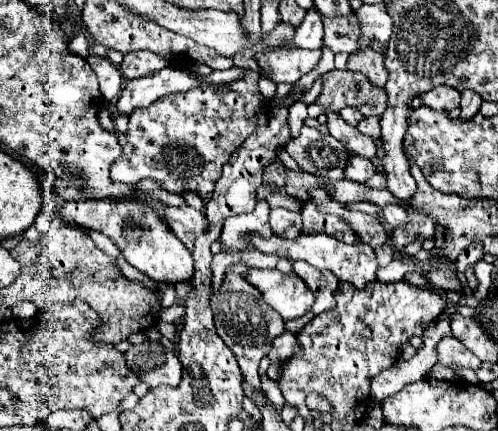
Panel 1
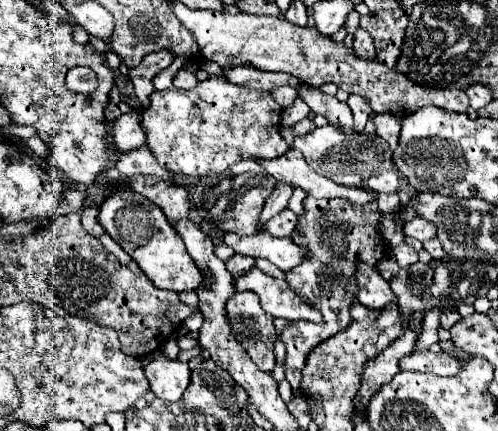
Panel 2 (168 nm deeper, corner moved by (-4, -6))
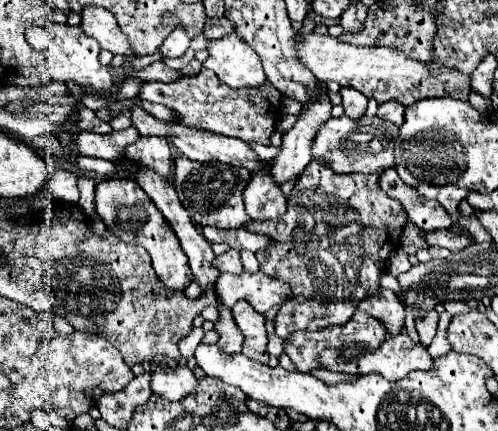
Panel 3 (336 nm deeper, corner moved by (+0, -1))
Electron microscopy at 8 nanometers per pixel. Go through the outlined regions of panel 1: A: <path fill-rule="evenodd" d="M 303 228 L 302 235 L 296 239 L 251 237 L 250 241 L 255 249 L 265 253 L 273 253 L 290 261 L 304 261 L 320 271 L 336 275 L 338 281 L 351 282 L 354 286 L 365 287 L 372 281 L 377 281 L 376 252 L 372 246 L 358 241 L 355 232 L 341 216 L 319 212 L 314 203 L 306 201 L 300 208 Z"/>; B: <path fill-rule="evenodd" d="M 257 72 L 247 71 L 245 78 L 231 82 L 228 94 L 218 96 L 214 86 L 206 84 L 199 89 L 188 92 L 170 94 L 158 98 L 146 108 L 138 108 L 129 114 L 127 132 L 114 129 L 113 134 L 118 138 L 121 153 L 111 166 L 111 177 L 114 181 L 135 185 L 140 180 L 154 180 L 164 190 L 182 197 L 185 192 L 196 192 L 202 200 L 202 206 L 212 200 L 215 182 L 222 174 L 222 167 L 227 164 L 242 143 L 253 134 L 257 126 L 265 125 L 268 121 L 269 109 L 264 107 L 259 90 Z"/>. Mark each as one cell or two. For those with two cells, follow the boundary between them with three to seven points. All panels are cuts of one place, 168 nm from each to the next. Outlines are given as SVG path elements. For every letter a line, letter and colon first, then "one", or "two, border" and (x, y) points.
A: two, border (302, 234), (323, 232), (345, 242), (358, 241)
B: one

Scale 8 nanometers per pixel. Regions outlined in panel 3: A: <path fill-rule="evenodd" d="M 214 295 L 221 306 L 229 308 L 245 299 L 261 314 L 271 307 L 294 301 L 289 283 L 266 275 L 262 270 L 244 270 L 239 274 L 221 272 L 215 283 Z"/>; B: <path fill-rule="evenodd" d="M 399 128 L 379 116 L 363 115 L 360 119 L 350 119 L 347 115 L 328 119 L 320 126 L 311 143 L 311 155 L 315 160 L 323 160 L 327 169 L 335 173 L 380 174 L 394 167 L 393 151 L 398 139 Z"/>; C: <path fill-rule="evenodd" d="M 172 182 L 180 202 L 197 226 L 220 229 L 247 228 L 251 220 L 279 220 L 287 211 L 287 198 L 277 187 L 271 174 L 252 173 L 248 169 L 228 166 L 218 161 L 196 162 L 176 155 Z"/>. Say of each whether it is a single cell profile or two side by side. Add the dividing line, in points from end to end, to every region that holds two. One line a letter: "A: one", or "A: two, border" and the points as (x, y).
A: one
B: one
C: two, border (253, 174), (243, 189), (242, 195), (244, 209), (251, 219)

